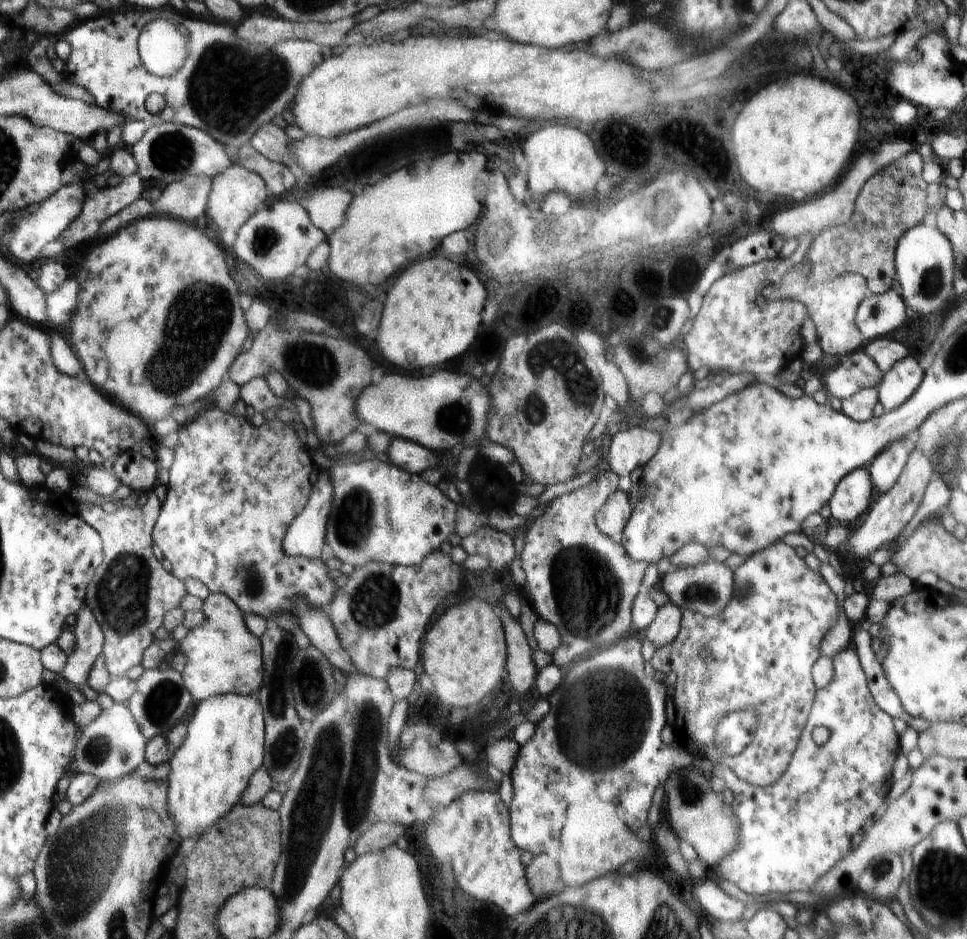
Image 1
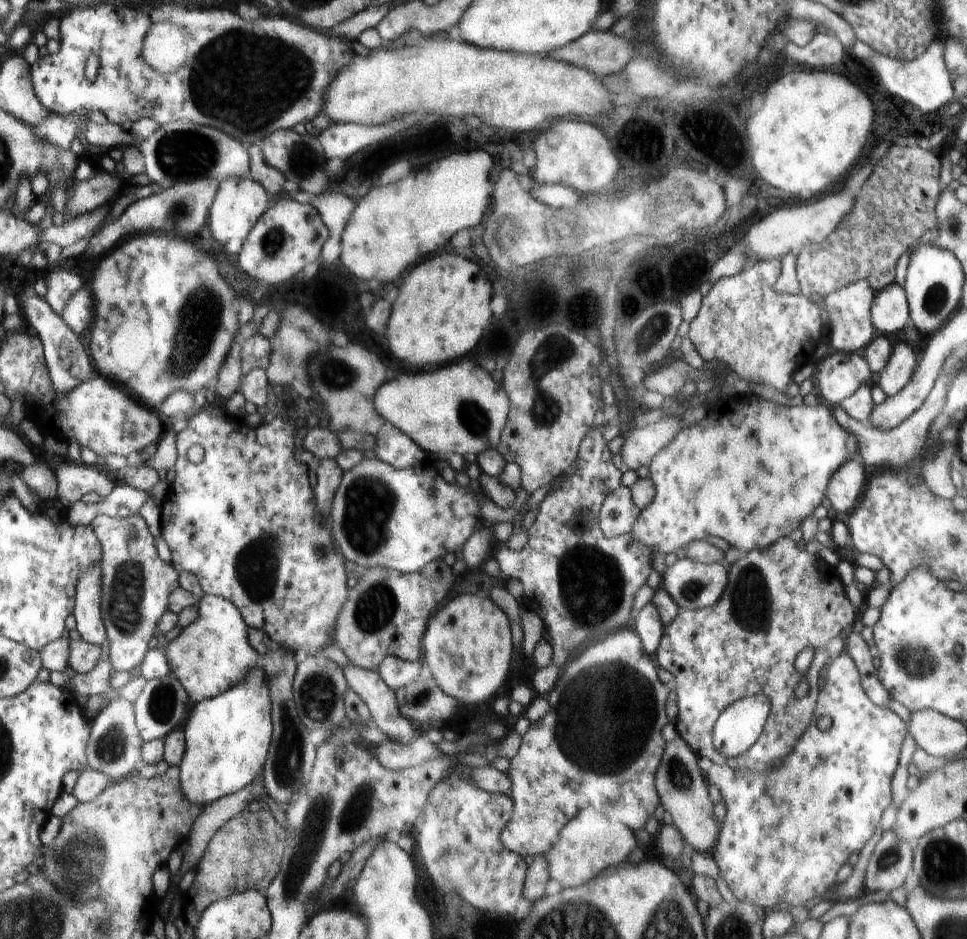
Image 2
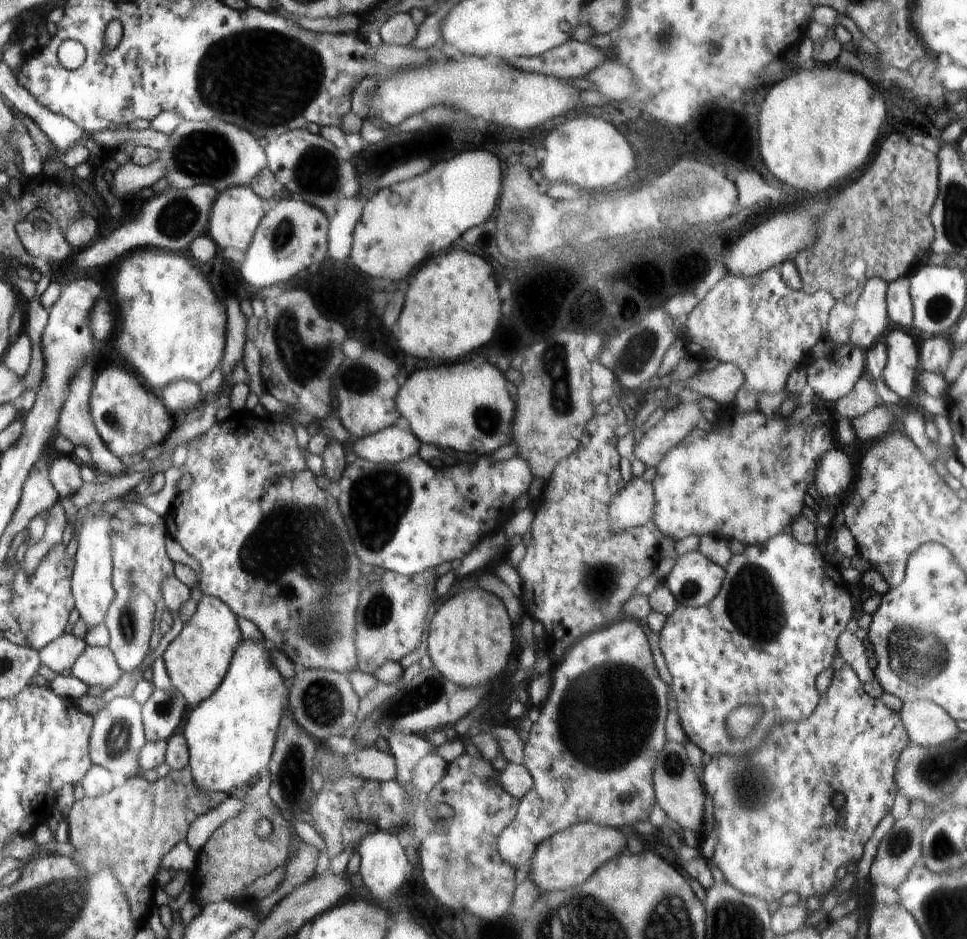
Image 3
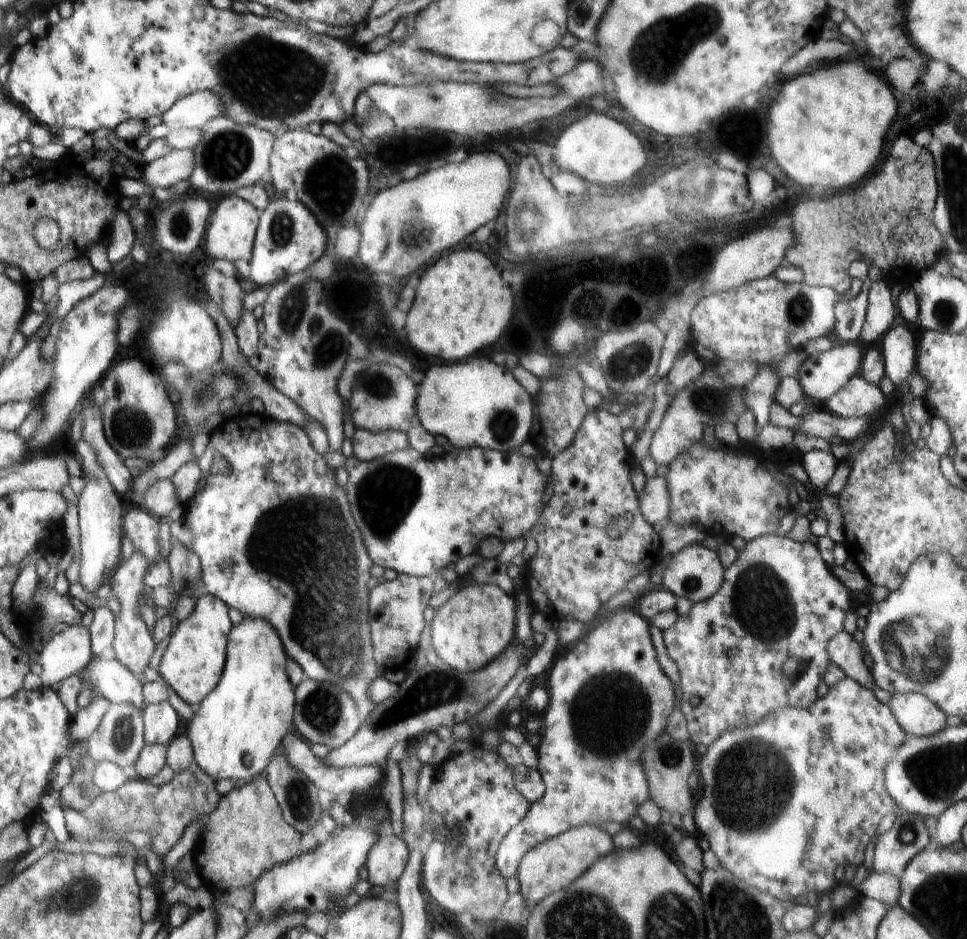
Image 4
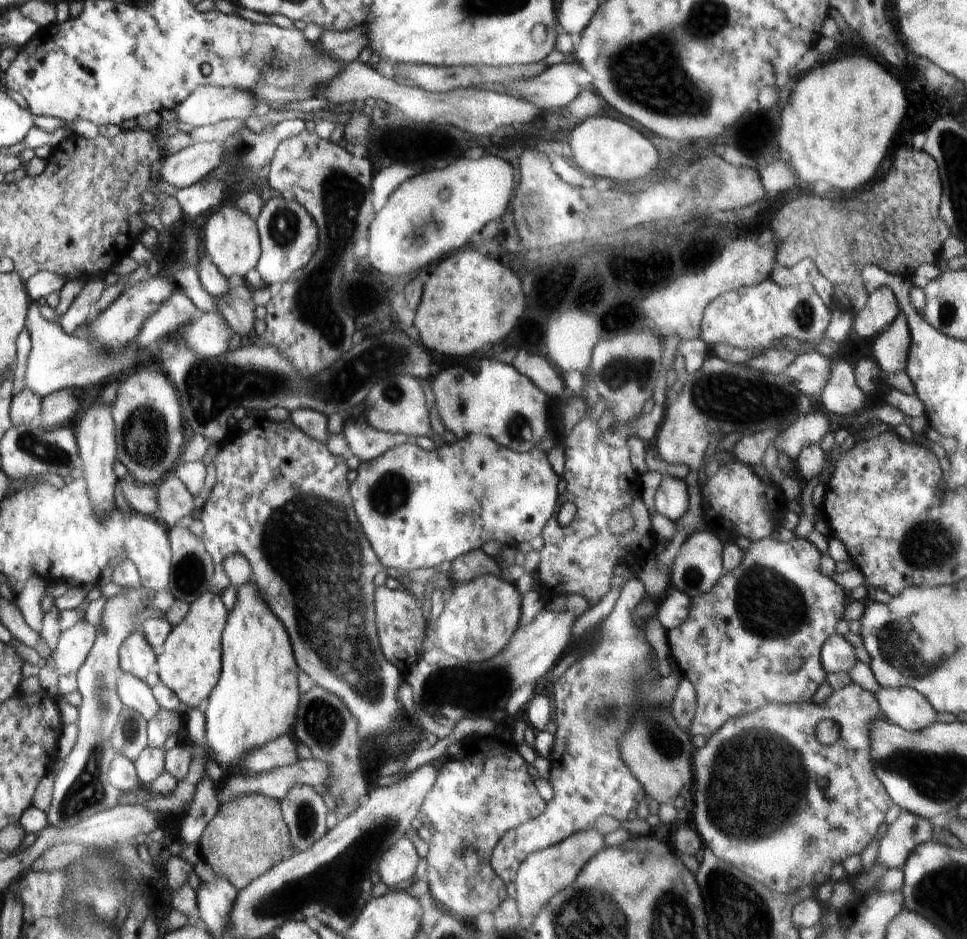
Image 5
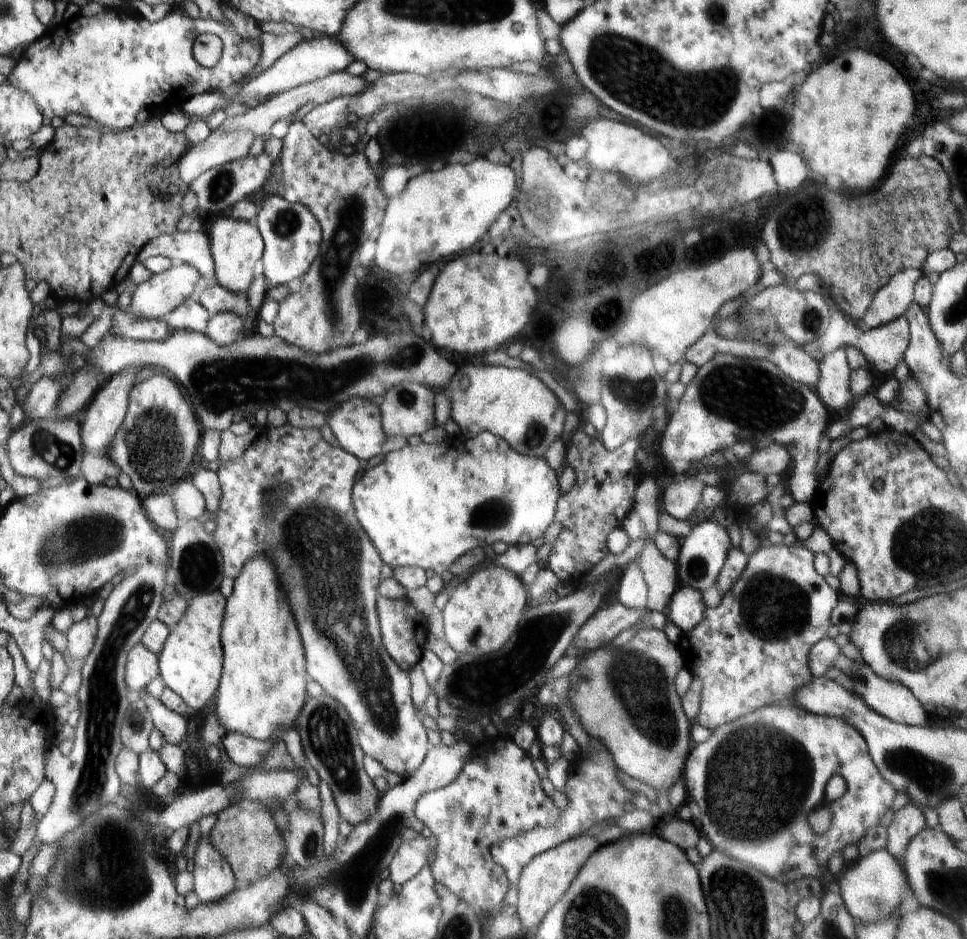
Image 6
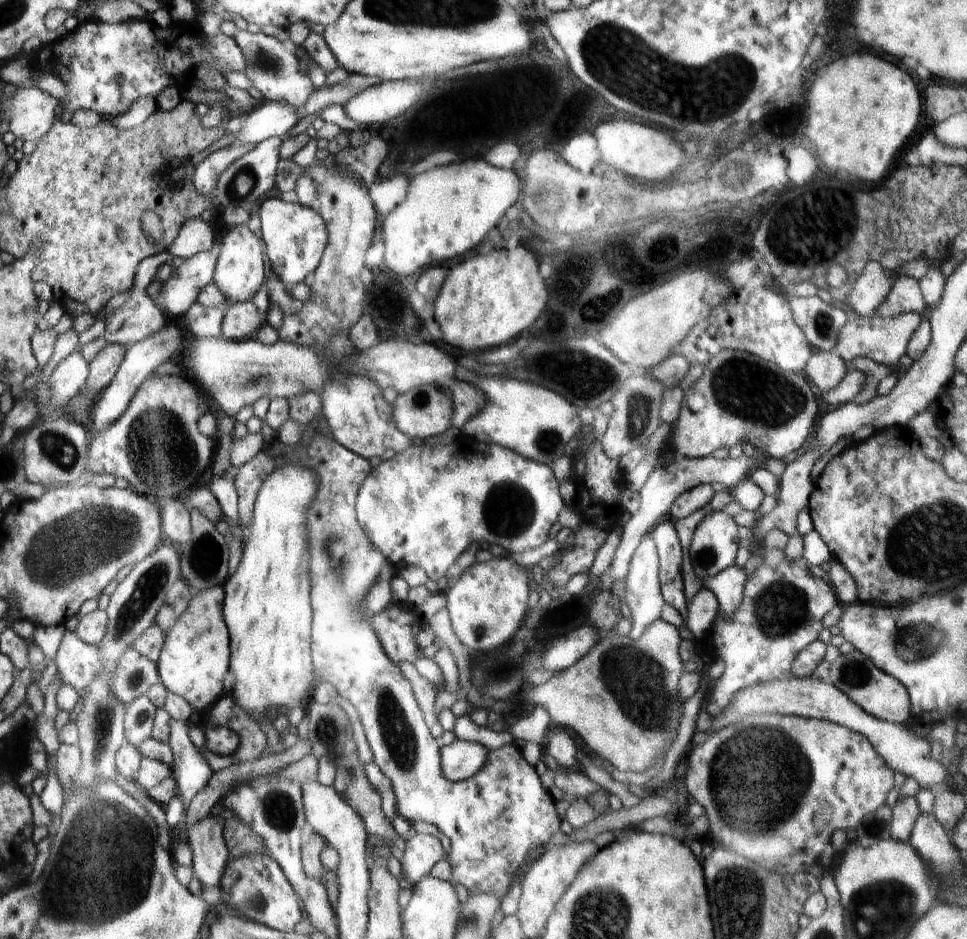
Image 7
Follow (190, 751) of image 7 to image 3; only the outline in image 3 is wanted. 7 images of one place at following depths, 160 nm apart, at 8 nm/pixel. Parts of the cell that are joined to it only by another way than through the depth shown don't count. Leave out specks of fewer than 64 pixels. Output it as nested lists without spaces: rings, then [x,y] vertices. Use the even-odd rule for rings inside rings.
[[[87,646],[76,659],[69,673],[89,687],[96,684],[109,689],[121,679],[123,670],[118,666],[108,646]]]

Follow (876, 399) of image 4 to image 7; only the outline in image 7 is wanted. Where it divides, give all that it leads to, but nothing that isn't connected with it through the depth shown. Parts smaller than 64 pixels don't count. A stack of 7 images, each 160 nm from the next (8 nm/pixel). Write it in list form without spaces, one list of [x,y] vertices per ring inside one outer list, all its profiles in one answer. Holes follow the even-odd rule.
[[[820,351],[816,352],[816,355],[812,354],[804,368],[804,375],[816,383],[822,394],[838,388],[838,384],[848,372],[847,363],[834,351]]]

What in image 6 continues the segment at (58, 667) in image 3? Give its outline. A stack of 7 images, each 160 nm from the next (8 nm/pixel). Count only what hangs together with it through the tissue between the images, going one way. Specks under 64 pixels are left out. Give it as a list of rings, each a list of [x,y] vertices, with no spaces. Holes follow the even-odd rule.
[[[92,612],[74,623],[67,632],[69,655],[84,661],[94,646],[98,629],[97,617]]]

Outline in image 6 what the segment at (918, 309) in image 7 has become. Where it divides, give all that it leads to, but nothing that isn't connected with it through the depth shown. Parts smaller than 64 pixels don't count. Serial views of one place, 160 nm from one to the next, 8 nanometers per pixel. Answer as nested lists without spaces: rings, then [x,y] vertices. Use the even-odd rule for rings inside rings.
[[[902,269],[876,291],[868,310],[861,318],[866,329],[876,328],[900,318],[914,300],[918,271]]]

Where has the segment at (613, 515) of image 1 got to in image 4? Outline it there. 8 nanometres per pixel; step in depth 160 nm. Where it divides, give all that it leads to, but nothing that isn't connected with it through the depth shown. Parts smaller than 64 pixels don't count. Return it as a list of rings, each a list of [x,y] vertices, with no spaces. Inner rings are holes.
[[[664,477],[647,479],[643,492],[638,496],[643,517],[652,525],[666,523],[671,514],[668,482]]]

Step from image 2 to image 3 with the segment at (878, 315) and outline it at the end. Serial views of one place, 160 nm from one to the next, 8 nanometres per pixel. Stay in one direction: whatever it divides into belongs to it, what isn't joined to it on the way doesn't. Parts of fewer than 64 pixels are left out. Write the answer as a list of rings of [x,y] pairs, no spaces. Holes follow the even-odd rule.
[[[908,278],[896,279],[889,283],[886,293],[889,321],[902,328],[913,324],[913,304],[908,285]]]

